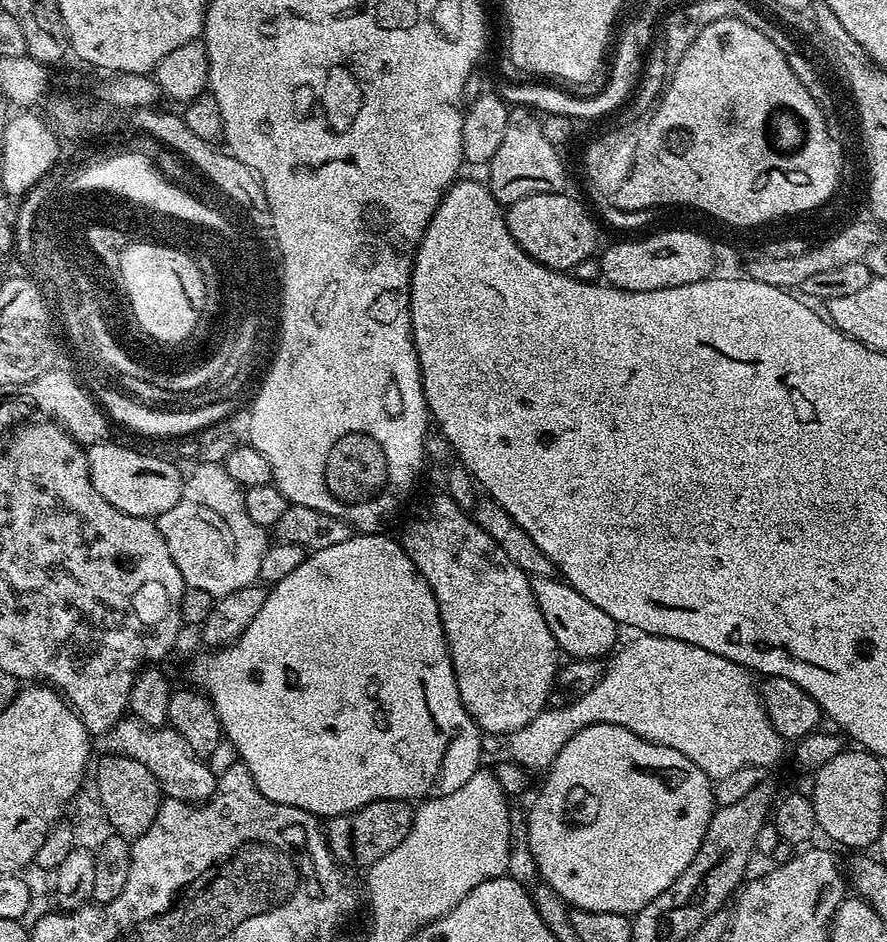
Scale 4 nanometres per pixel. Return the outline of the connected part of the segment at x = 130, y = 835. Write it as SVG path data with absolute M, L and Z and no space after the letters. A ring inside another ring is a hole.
M104 754L101 757L94 764L96 797L102 802L102 810L106 810L106 818L110 818L113 833L129 842L137 840L142 834L146 834L146 830L150 830L150 822L154 822L158 814L162 799L160 784L152 771L134 758L115 754Z

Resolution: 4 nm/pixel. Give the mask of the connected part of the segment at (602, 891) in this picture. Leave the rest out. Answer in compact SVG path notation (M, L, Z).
M595 724L574 734L566 746L552 763L551 771L547 773L548 781L544 789L536 796L532 809L528 812L528 852L540 871L539 879L552 888L564 900L565 904L582 912L622 912L635 914L641 912L647 904L654 902L658 894L662 894L690 866L694 854L698 854L698 846L702 846L702 838L706 834L706 826L714 811L712 804L713 781L686 754L678 754L678 750L670 750L670 746L652 744L633 732L613 724Z

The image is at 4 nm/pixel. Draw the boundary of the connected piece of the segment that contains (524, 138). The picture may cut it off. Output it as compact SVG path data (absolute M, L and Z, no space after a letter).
M516 106L509 111L508 125L506 126L506 134L499 144L498 150L494 153L494 158L486 166L486 183L492 192L492 196L496 199L496 203L501 206L507 206L518 202L522 198L526 198L530 194L538 194L539 192L563 192L569 186L568 172L564 169L564 160L559 156L557 145L551 144L544 133L544 125L539 119L535 120L533 113L527 107Z

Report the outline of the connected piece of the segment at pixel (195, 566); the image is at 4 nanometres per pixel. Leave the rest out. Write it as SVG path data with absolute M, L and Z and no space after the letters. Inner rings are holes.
M200 462L197 465L192 473L184 476L178 502L174 502L170 510L160 515L158 523L162 538L170 550L170 558L174 558L174 566L182 570L185 585L204 590L213 598L219 598L257 583L262 554L266 554L270 536L265 528L258 526L258 522L250 519L250 514L246 514L245 489L241 488L234 478L230 478L230 474L226 474L223 463Z

